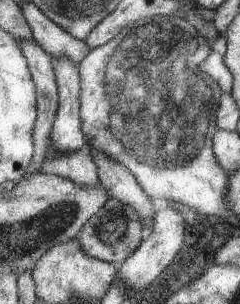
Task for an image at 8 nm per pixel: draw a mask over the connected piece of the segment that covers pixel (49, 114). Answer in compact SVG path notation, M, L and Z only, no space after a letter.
M21 40L20 44L24 49L25 56L28 60L29 68L36 81L38 95L38 108L40 114L37 117L36 127L34 130L34 138L36 141L36 155L33 156L33 162L29 166L28 174L41 173L41 168L45 160L47 160L47 150L49 150L49 142L52 140L53 124L56 123L57 112L60 107L60 88L58 85L54 58L45 52L44 48L35 40Z

